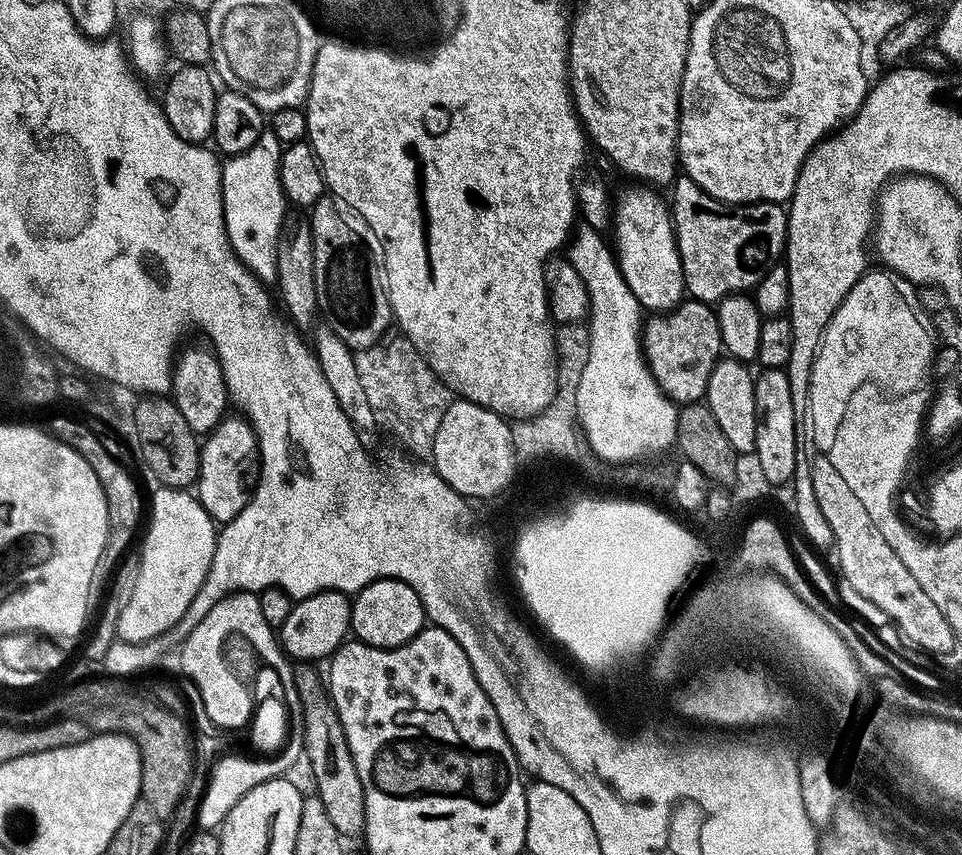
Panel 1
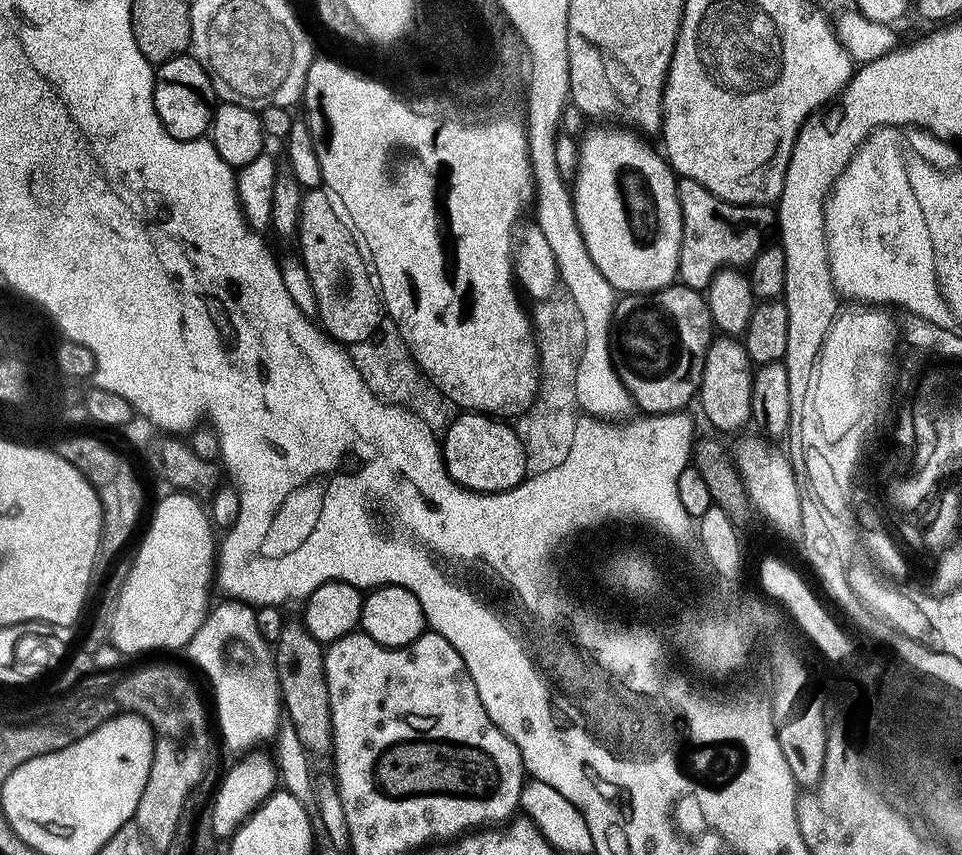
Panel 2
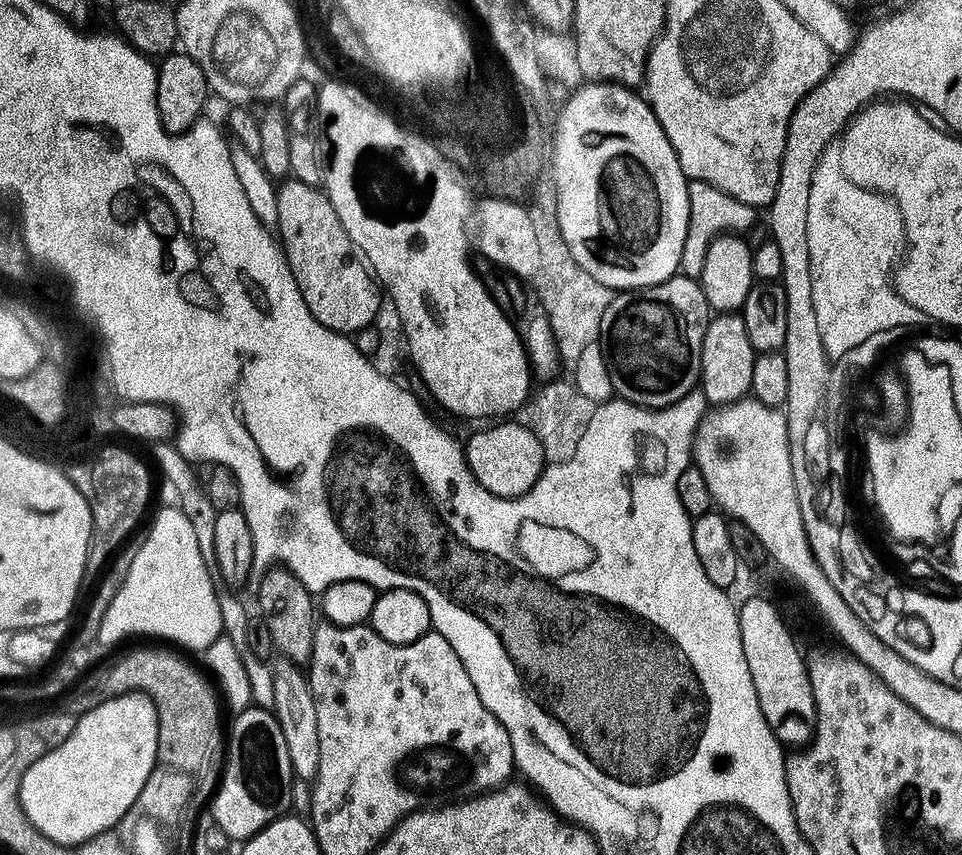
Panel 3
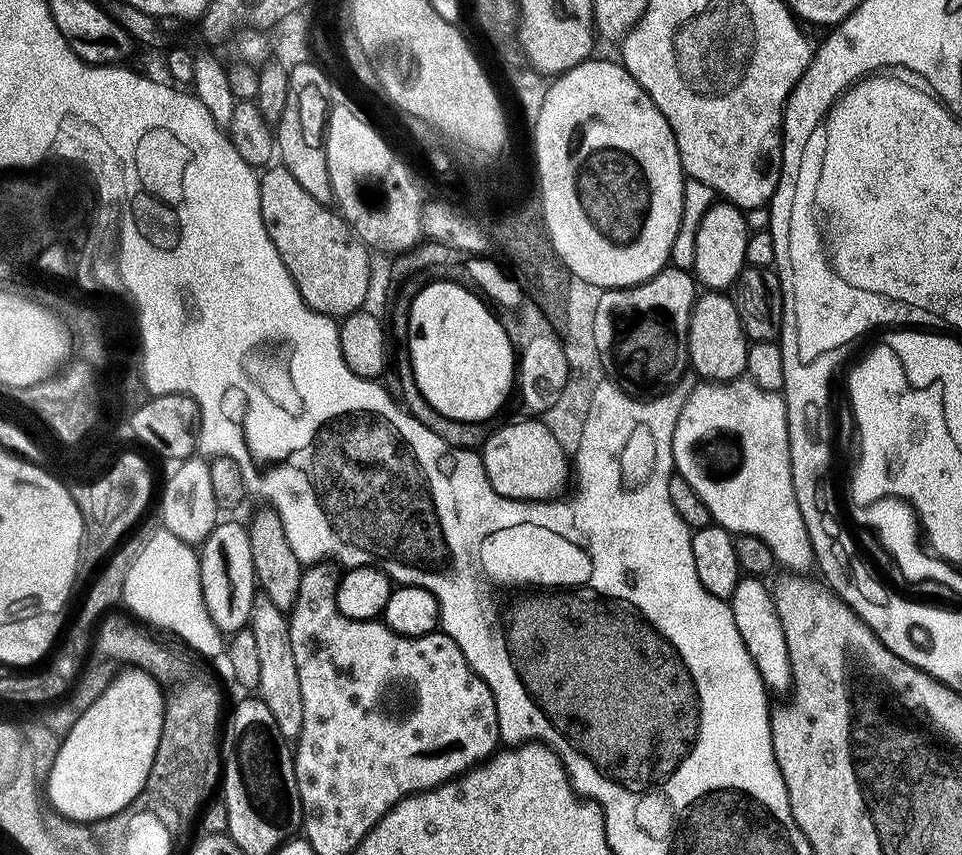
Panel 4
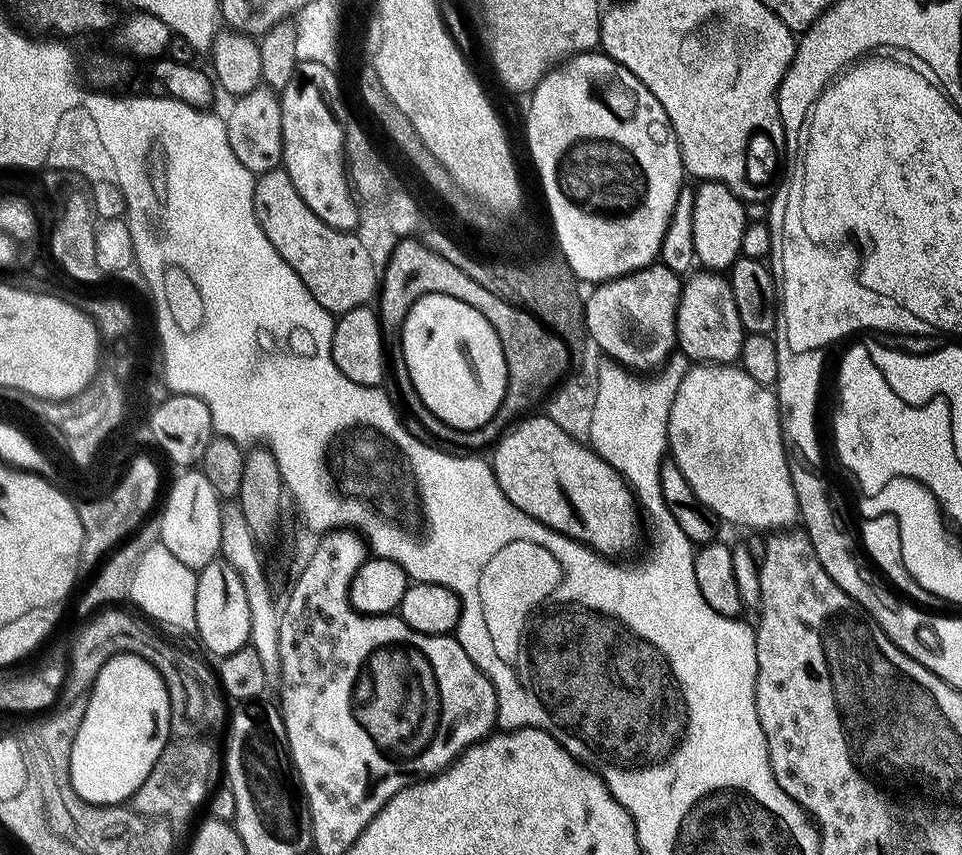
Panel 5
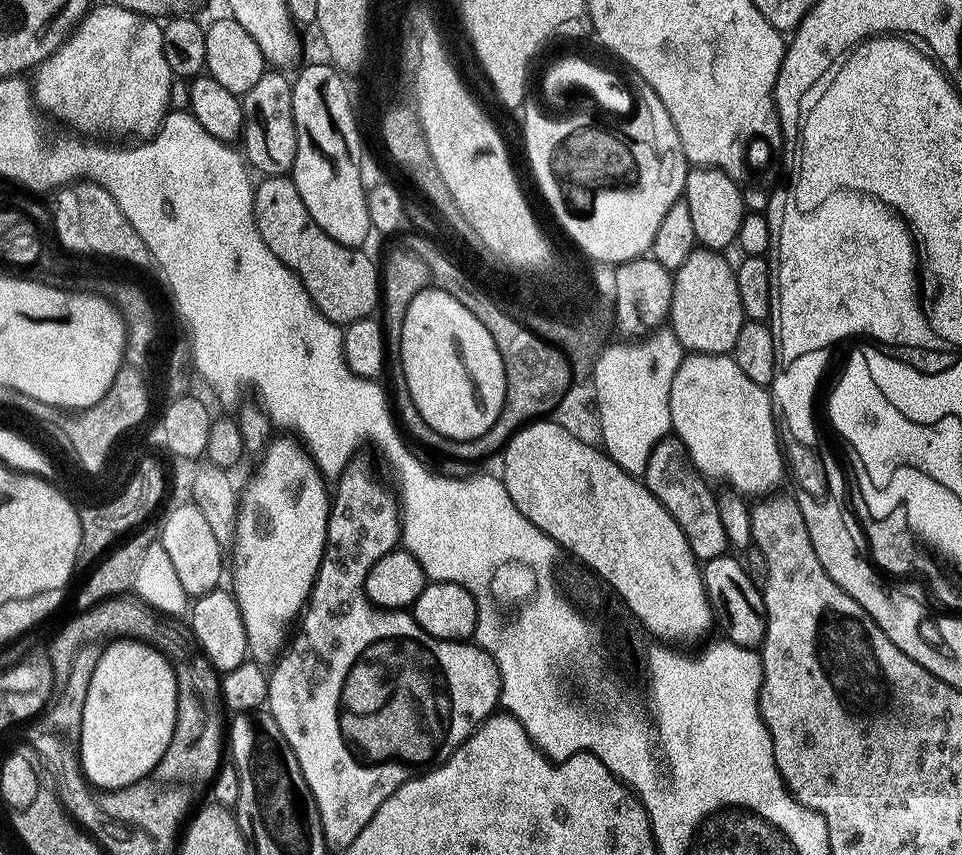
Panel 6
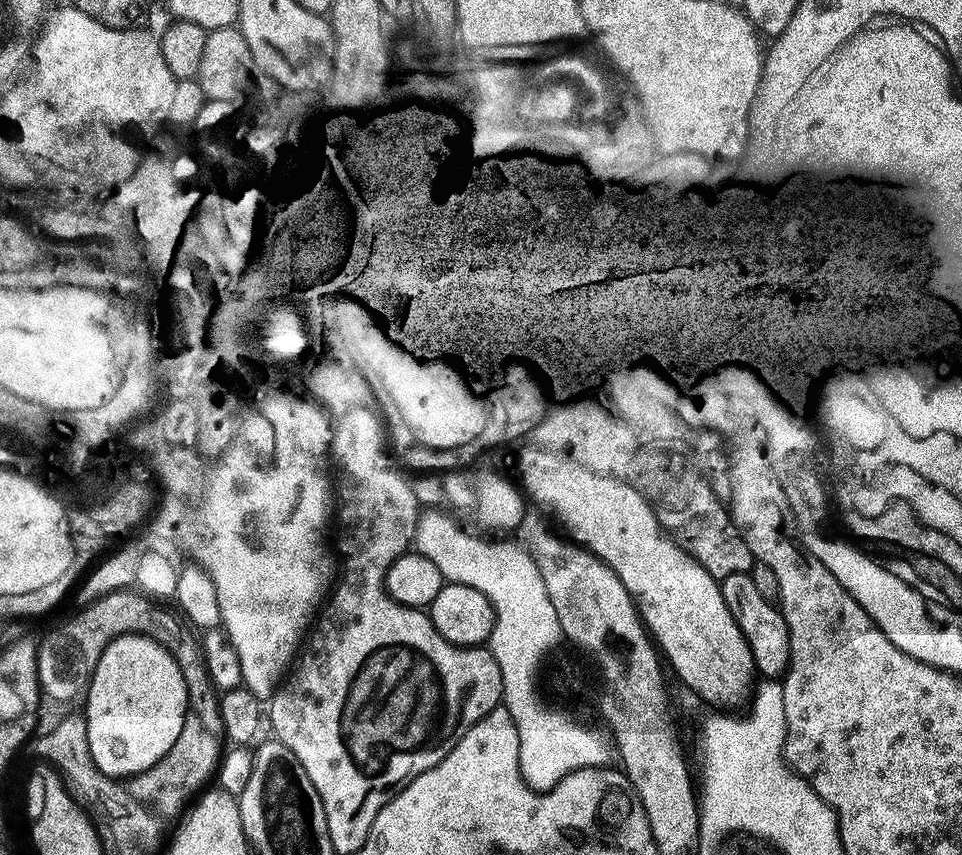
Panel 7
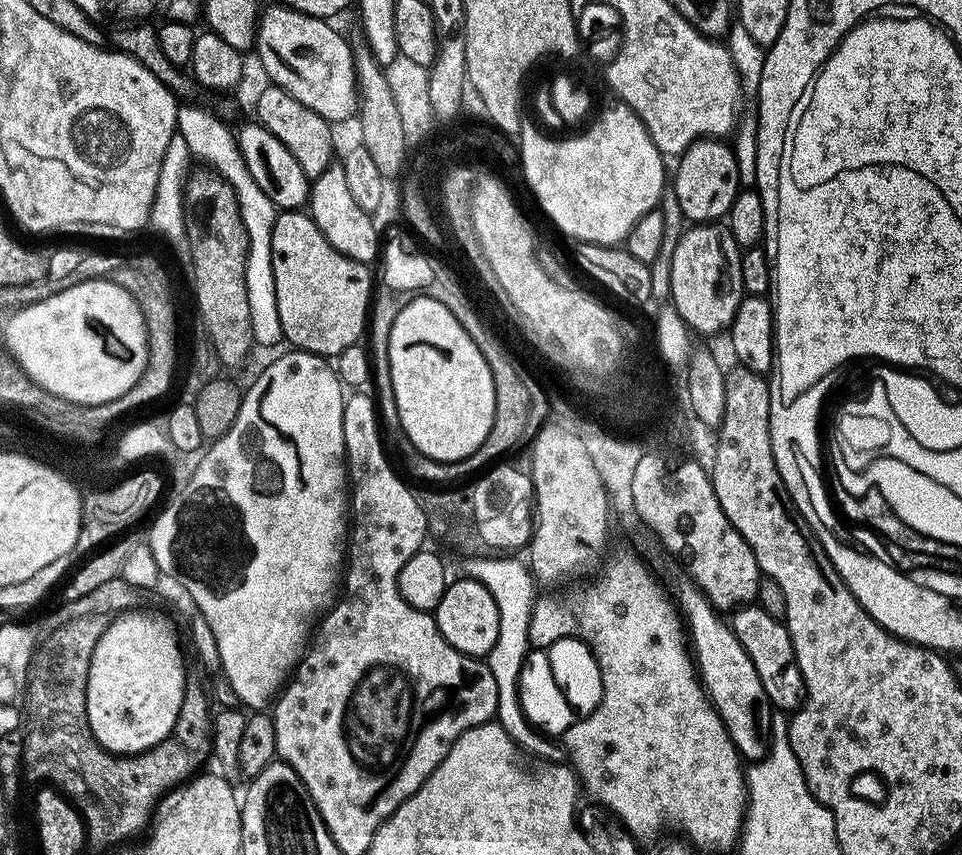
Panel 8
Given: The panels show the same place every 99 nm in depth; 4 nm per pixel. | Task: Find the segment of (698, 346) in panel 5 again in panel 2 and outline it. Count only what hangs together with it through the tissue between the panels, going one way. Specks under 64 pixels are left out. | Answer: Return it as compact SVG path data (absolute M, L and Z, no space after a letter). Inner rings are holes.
M721 335L713 339L706 354L698 405L720 432L736 432L752 420L752 373L754 365L739 339Z

